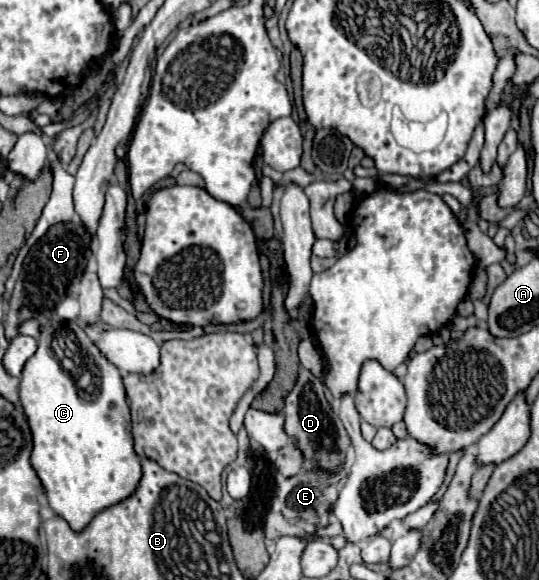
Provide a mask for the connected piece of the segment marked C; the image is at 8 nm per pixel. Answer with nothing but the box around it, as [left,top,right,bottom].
[20,320,142,532]

